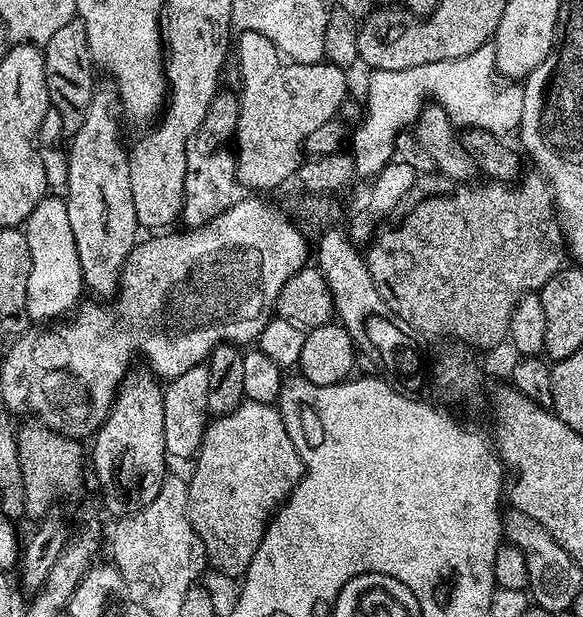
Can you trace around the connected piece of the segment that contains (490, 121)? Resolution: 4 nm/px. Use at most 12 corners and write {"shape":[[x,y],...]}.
{"shape":[[492,43],[368,75],[354,173],[376,177],[428,101],[505,136],[525,89],[499,84]]}

